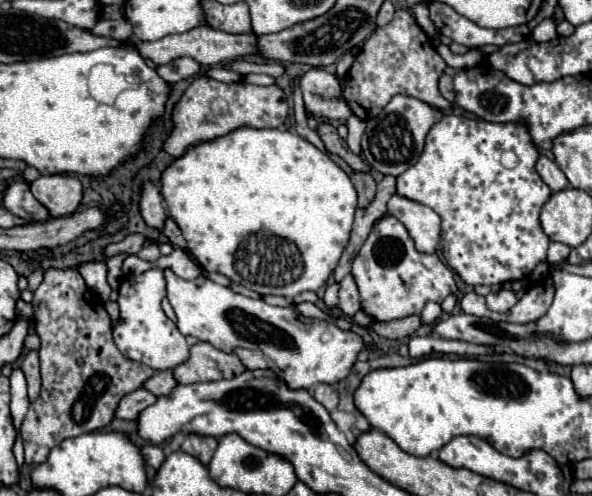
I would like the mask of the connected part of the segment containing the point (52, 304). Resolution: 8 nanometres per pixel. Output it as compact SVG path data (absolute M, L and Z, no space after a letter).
M47 269L43 283L33 293L33 309L35 309L35 329L41 339L41 377L43 387L41 395L31 403L23 423L21 423L21 439L25 445L25 463L39 465L45 463L51 449L69 437L77 437L83 433L91 433L107 427L117 411L119 401L143 387L143 383L153 377L153 369L127 359L117 345L113 343L113 325L111 317L105 311L105 305L91 293L85 279L75 269Z

